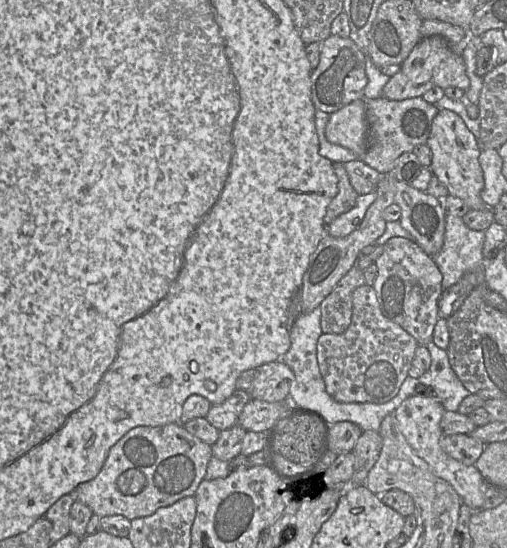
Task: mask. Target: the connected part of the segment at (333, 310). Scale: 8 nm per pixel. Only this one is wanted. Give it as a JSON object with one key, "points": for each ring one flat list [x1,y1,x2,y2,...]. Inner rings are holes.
{"points":[[356,266,341,278,319,306,322,333,343,334,348,329,353,311,352,294,356,288,364,284,364,273]]}

